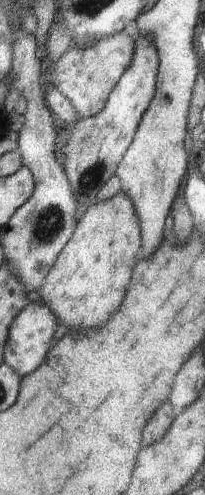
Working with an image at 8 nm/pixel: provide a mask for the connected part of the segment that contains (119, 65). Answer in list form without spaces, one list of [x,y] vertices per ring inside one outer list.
[[[125,29],[111,33],[91,45],[73,46],[57,63],[49,63],[45,71],[48,85],[64,93],[80,118],[97,115],[105,107],[109,94],[123,73],[129,69],[135,55],[136,42]]]

